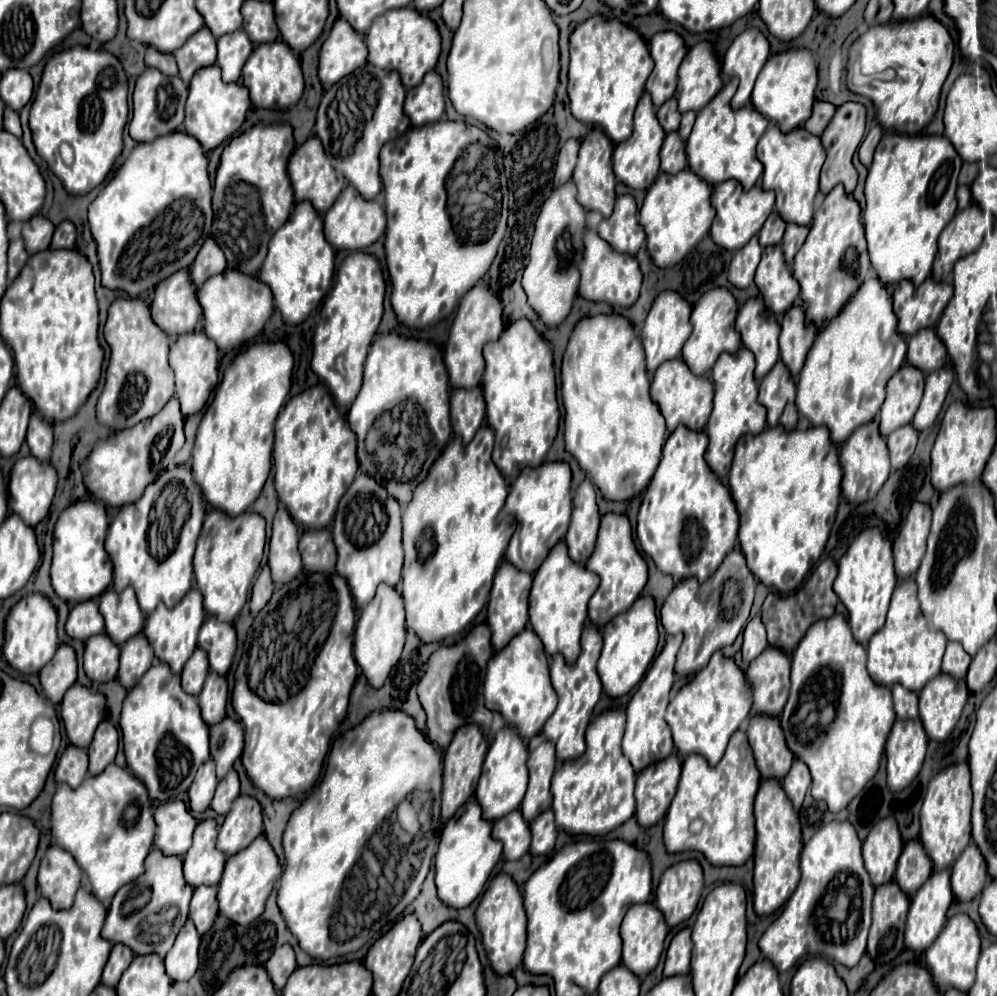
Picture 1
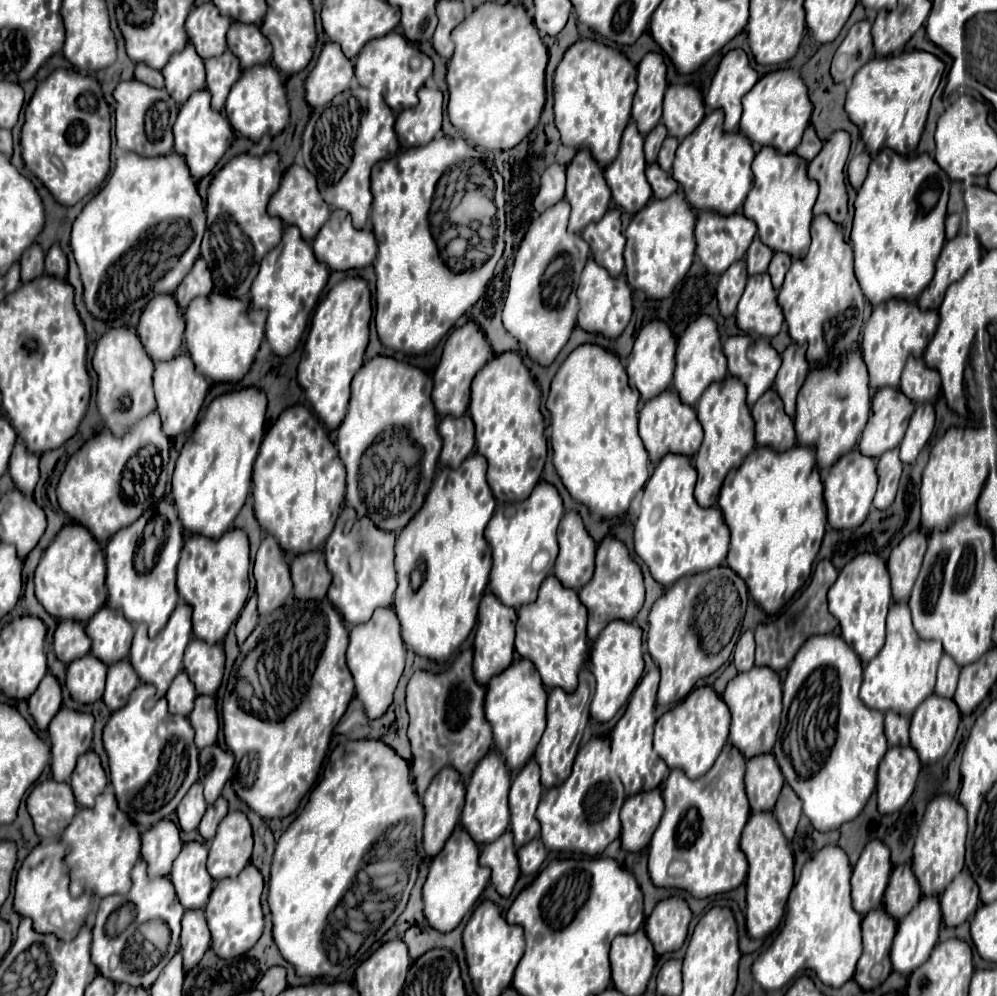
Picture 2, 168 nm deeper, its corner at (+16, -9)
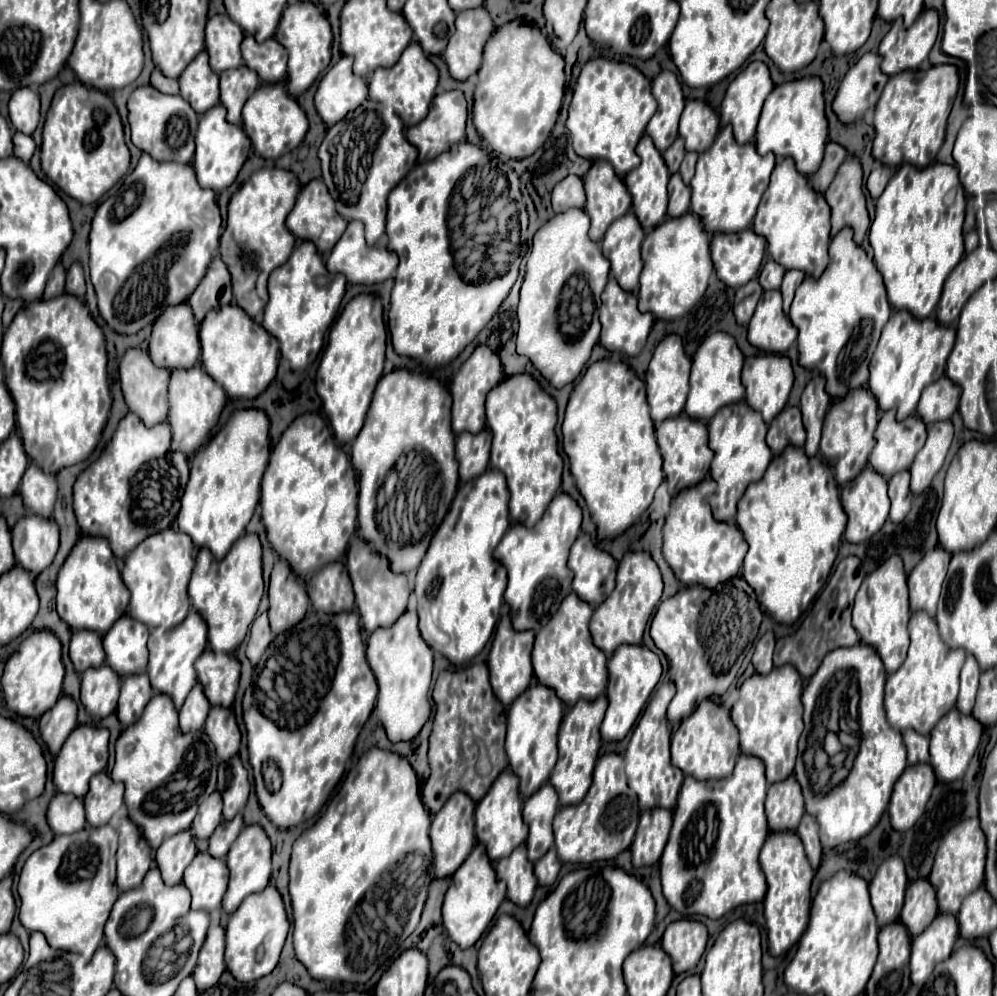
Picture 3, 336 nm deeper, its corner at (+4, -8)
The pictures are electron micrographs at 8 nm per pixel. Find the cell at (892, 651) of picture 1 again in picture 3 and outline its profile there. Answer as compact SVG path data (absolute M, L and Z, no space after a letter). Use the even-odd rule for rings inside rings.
M914 612L908 622L910 648L902 666L886 678L886 718L896 730L914 728L920 734L930 734L932 726L956 704L958 676L966 652L948 648L936 628L934 618L926 612Z

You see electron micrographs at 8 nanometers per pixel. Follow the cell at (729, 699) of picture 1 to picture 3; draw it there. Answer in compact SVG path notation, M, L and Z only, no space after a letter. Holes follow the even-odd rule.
M704 700L696 706L696 710L680 722L680 726L672 732L670 742L670 758L672 766L680 768L684 774L694 776L698 780L720 780L732 774L734 762L740 754L740 744L736 738L736 726L732 726L730 710L716 700Z

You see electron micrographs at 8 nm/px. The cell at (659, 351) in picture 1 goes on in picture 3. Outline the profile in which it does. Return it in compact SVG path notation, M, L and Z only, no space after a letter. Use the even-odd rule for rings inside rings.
M670 334L664 340L660 340L646 370L648 406L656 424L666 418L678 416L684 410L686 396L688 396L688 374L690 374L690 358L686 356L680 338L676 338L676 334Z

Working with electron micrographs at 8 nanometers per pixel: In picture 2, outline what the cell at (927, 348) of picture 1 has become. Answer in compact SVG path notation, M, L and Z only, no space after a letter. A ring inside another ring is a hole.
M908 359L900 389L914 403L934 401L940 393L940 375L938 371L928 369L922 359Z

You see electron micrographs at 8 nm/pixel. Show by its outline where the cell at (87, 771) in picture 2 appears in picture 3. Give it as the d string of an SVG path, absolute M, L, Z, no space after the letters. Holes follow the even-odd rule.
M104 770L94 774L90 780L90 790L84 796L86 820L90 826L98 828L110 822L110 818L124 804L124 784L116 784Z

